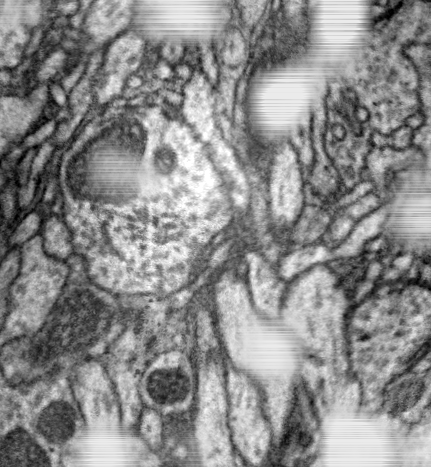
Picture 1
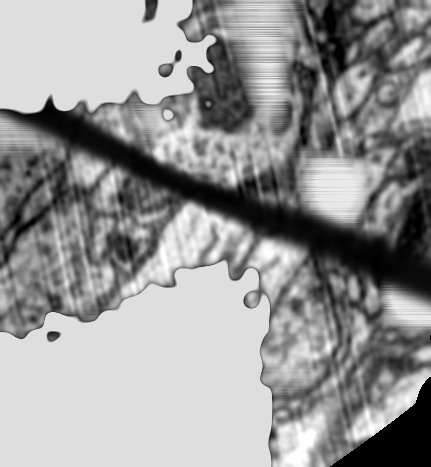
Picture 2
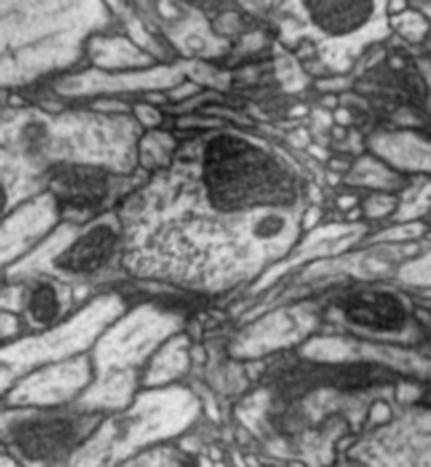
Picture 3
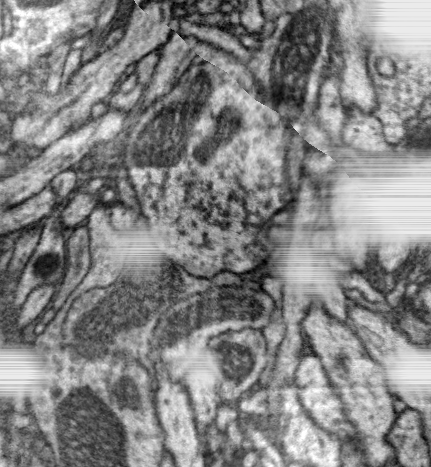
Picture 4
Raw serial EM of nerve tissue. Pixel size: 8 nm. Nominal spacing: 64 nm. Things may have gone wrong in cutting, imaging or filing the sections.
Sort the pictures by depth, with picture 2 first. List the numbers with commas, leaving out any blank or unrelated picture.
2, 3, 1, 4

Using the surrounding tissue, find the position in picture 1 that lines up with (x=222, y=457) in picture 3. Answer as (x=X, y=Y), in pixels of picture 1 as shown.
(x=386, y=252)

